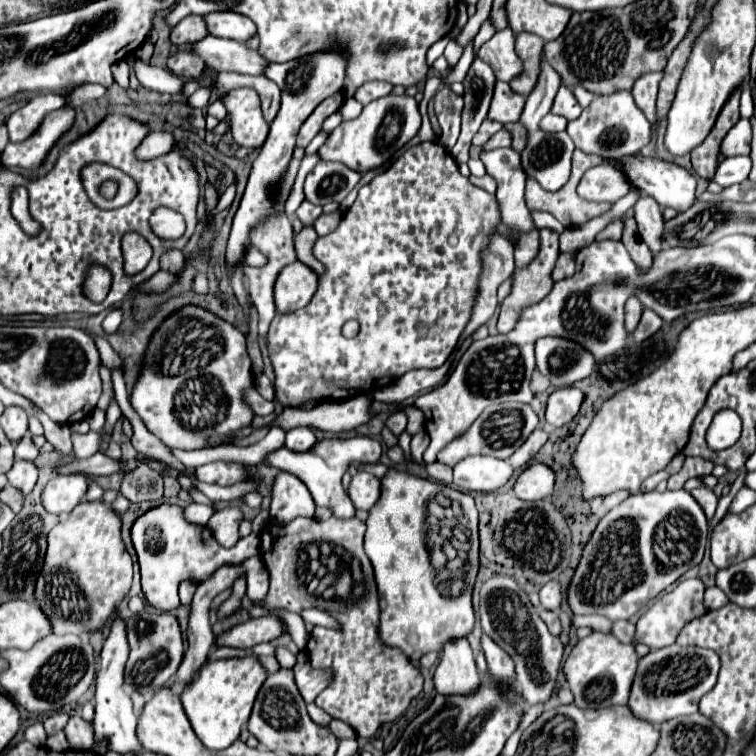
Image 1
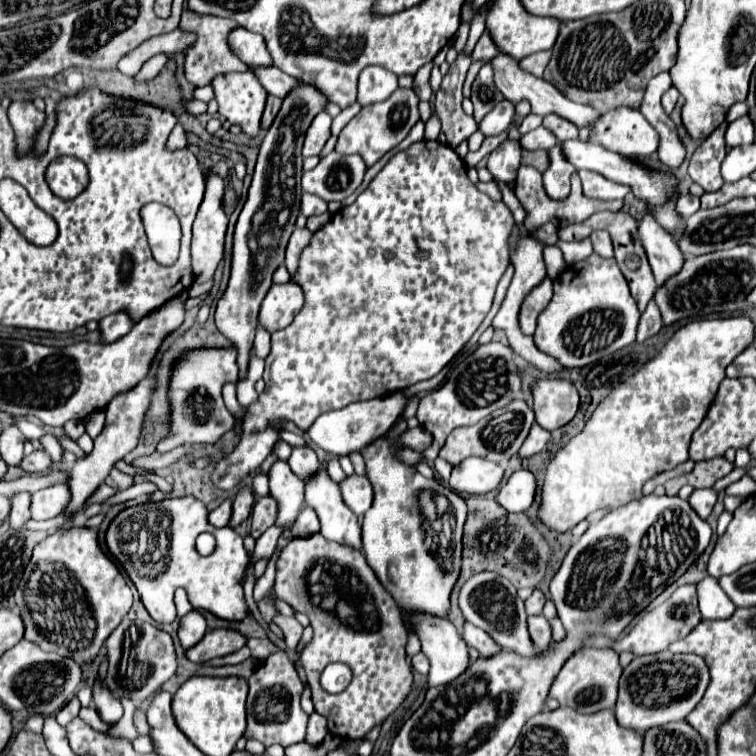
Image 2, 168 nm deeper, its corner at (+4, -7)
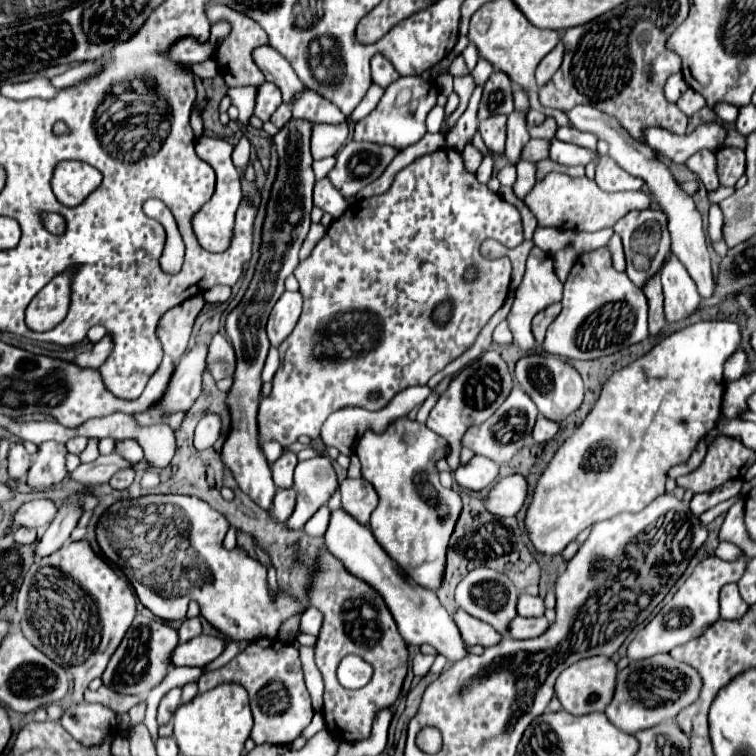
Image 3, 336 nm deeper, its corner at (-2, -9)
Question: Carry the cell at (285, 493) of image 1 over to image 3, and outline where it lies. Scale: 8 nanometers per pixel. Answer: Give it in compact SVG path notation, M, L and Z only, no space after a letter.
M283 451L283 455L271 465L273 481L279 489L293 487L293 469L297 465L297 455L293 451Z

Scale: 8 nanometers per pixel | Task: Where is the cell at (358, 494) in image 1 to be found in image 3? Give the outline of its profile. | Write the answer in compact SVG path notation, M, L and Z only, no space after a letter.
M345 479L339 485L341 507L359 523L369 523L373 509L377 507L377 493L365 479Z

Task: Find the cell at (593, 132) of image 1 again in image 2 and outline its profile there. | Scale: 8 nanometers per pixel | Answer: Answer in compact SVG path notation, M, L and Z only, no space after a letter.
M615 107L603 113L589 133L589 141L627 157L647 157L657 151L657 133L637 109Z

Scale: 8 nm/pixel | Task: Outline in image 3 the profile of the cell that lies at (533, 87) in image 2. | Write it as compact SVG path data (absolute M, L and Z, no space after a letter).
M579 105L571 111L567 111L571 123L577 129L583 131L591 131L595 133L599 139L605 139L609 143L609 155L631 175L641 177L647 183L647 191L651 191L651 197L659 203L661 211L665 211L665 215L669 217L669 231L671 231L671 251L673 255L685 265L685 269L689 271L691 279L697 285L697 291L701 297L709 299L713 297L713 289L715 289L715 277L711 271L711 257L709 257L709 247L707 247L707 237L703 231L703 221L701 221L701 213L695 207L695 201L689 193L685 193L677 181L673 179L671 171L667 169L667 165L653 155L653 151L643 145L643 143L635 143L635 139L631 139L627 135L627 131L623 131L623 127L619 127L619 123L615 123L615 119L611 119L609 115L603 115L599 109L591 107L591 105Z

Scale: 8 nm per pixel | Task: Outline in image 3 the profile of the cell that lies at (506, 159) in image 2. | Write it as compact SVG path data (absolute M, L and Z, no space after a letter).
M513 111L507 117L507 147L505 147L505 157L515 165L519 161L521 149L529 141L529 131L527 131L527 119L525 113Z

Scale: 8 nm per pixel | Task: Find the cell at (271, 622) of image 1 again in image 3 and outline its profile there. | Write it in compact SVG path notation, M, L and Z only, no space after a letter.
M197 635L187 643L179 643L171 653L171 665L175 667L205 667L213 659L221 655L225 649L225 641L219 637Z

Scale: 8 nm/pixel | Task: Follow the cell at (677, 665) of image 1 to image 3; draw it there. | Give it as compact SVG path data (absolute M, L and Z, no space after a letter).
M653 655L649 659L631 661L623 671L617 673L617 685L611 703L605 709L607 719L621 731L635 735L647 727L655 727L661 721L671 721L675 715L695 703L699 697L701 679L693 667L675 663L669 655Z

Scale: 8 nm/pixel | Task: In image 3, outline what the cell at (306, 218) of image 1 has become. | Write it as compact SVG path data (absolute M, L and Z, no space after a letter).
M321 179L315 183L313 201L317 207L321 207L325 213L331 213L335 219L341 217L343 211L347 209L345 197L339 191L335 191L335 187L331 185L329 179Z

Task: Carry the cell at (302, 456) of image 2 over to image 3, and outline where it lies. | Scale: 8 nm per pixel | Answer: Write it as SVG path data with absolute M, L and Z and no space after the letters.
M315 457L309 461L299 461L295 467L293 487L297 491L297 505L287 525L303 529L313 513L331 499L339 487L339 481L331 461L327 457Z

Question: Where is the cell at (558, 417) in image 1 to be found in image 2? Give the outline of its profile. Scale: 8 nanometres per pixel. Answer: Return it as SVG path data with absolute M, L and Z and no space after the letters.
M541 379L531 387L531 391L537 423L547 431L567 425L579 409L577 389L565 379Z

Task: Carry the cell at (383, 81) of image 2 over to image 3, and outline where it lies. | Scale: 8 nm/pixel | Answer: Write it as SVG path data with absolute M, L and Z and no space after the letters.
M375 55L371 59L371 75L373 75L373 83L377 83L381 87L391 85L399 77L399 73L391 65L391 61L385 59L383 55Z

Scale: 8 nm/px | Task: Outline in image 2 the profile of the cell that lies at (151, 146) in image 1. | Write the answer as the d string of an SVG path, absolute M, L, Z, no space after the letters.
M175 125L175 129L171 131L165 147L175 151L175 149L185 149L185 145L187 145L187 141L185 141L185 131L183 131L183 127L181 127L181 125Z

